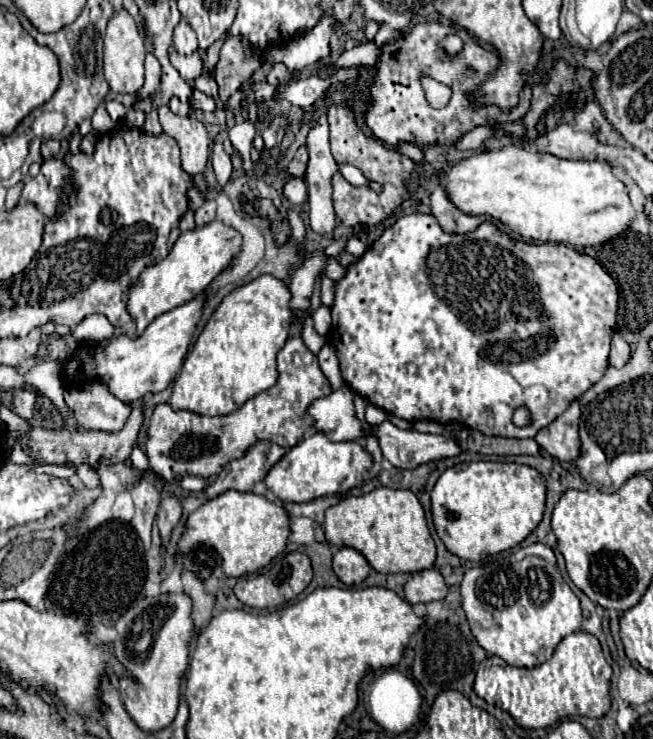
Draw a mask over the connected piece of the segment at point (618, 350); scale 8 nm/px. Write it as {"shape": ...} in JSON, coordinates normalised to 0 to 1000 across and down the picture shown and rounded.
{"shape":[[[942,452],[939,463],[936,463],[936,495],[954,498],[963,490],[963,484],[966,484],[963,465],[948,452]]]}

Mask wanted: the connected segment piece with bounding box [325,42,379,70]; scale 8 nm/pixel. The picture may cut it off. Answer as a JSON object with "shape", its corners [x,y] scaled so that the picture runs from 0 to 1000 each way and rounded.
{"shape":[[[559,57],[553,62],[547,62],[544,68],[531,68],[525,70],[507,89],[498,89],[498,95],[522,95],[522,92],[541,92],[541,89],[559,89],[568,92],[571,87],[577,87],[577,70],[580,65],[571,57]]]}

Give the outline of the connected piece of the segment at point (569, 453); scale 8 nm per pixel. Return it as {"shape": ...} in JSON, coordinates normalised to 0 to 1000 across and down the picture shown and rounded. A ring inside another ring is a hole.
{"shape":[[[877,544],[859,563],[853,563],[841,576],[828,579],[819,590],[825,604],[853,620],[856,625],[871,625],[887,620],[890,598],[884,585],[884,571],[890,563],[887,544]]]}

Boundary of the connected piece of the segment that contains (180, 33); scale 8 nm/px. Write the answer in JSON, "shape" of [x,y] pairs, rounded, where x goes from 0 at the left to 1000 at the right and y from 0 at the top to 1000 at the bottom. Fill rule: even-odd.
{"shape":[[[277,27],[274,35],[268,38],[265,62],[280,76],[292,76],[302,68],[302,49],[299,49],[296,38],[289,38],[289,32],[283,32],[283,27]]]}

